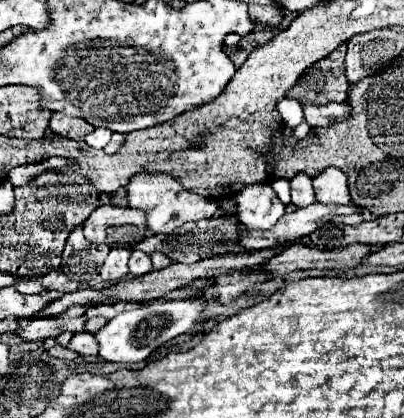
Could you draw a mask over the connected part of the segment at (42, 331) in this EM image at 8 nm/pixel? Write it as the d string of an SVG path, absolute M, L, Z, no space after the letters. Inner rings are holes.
M85 314L77 318L65 318L65 316L35 318L25 328L17 328L17 334L23 340L39 340L39 338L49 338L49 336L59 336L65 330L79 332L85 328L85 322L87 322Z

